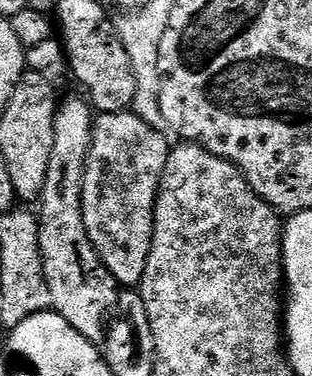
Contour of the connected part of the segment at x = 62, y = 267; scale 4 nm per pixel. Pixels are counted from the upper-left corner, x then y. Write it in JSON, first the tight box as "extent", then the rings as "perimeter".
{"extent":[38,99,118,345],"perimeter":[[[87,99],[68,100],[56,109],[54,122],[54,150],[50,150],[50,167],[46,170],[46,186],[38,201],[40,221],[40,253],[50,286],[51,311],[58,313],[82,338],[91,344],[103,345],[106,325],[113,315],[118,295],[115,278],[106,270],[82,218],[82,182],[86,158],[90,154],[94,109]]]}

